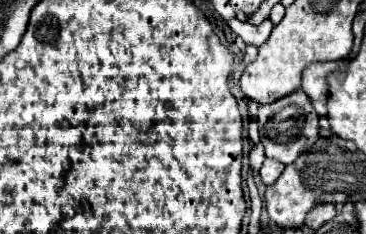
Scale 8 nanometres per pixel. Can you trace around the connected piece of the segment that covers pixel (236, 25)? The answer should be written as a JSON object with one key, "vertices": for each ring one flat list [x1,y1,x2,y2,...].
{"vertices":[[233,17,233,19,227,21,227,25,229,25,231,31,237,33,247,45,255,45,255,47,263,45,265,39,271,35,271,29,273,29,273,23,271,23,269,19,265,19,261,25,251,25,251,23,247,23,247,21,239,21,237,17]]}

